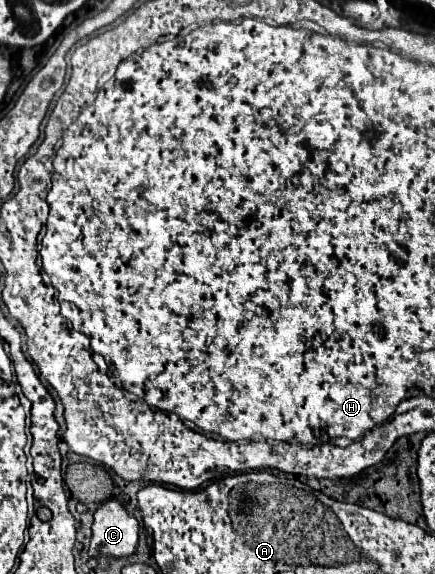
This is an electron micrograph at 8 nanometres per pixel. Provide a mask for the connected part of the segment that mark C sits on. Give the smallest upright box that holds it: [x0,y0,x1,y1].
[90,500,138,558]

